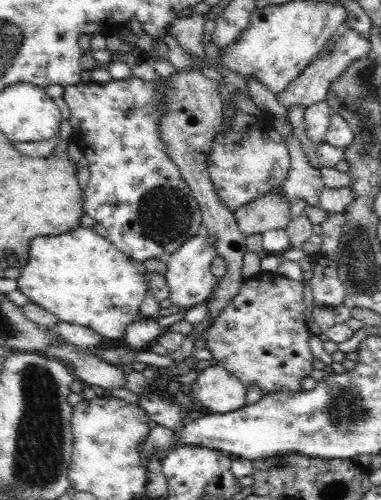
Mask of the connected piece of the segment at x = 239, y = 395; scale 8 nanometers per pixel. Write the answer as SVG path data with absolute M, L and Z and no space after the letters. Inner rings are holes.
M211 365L200 375L193 383L193 398L208 414L227 414L248 404L245 384L221 365Z

